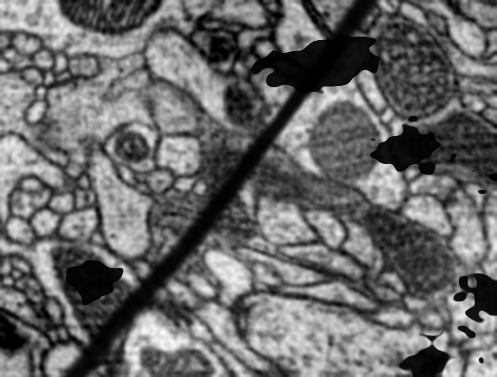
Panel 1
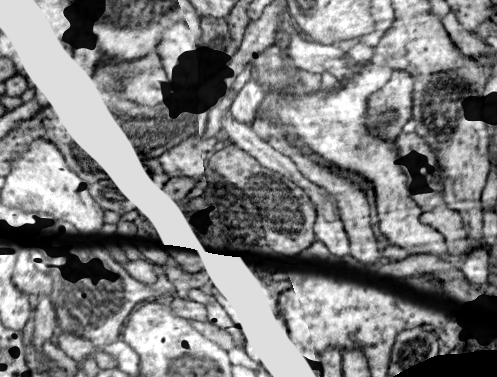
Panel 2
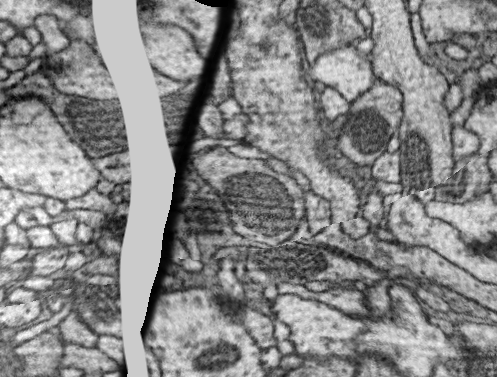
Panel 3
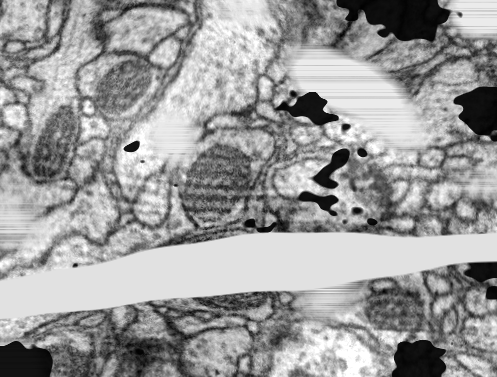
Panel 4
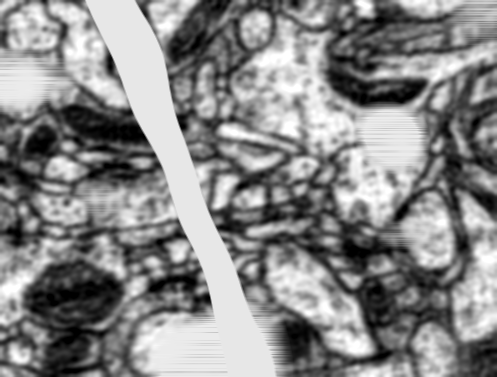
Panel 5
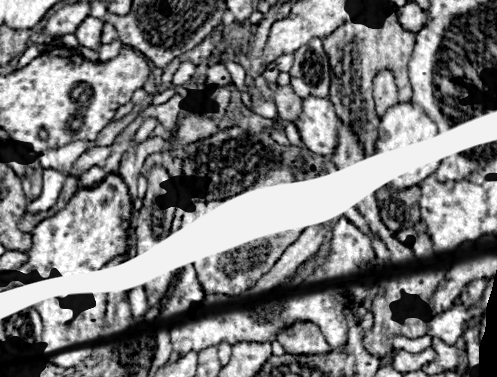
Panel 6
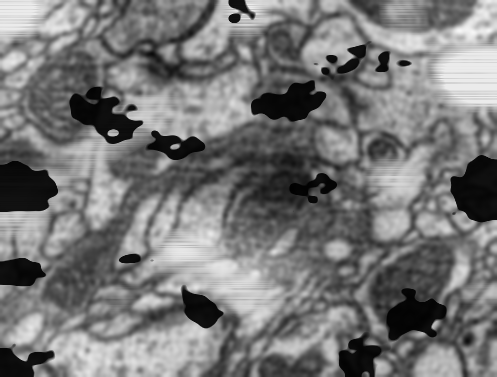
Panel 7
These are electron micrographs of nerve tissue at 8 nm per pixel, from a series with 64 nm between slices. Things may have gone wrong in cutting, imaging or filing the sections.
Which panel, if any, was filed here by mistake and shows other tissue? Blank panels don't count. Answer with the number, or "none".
5

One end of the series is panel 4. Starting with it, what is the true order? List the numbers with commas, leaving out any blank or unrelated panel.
4, 3, 2, 6, 7, 1

